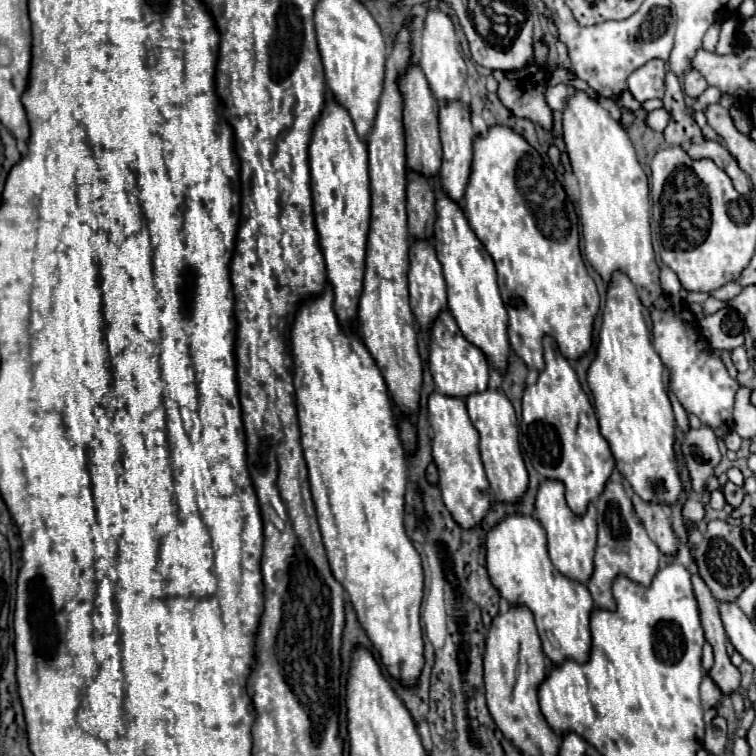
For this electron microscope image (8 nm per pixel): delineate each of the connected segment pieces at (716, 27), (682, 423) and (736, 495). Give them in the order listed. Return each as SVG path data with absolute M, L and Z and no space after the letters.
M716 22L716 24L712 24L712 26L708 28L708 32L706 32L706 36L704 36L704 44L702 44L702 48L704 48L704 50L714 52L716 42L718 42L718 32L720 32L720 24L718 24L718 22Z
M668 392L668 396L670 396L670 402L672 402L672 408L674 408L674 416L676 416L676 424L678 424L678 428L686 434L688 430L690 430L690 424L688 424L688 414L686 414L686 410L682 408L682 404L674 398L674 394L672 392Z
M728 482L722 492L724 492L724 496L726 496L726 502L728 502L732 508L738 508L738 506L742 504L742 500L744 500L744 492L742 492L738 486L734 486L732 482Z

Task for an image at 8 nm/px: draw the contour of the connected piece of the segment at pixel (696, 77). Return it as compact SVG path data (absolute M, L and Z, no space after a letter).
M688 70L684 76L684 94L690 98L698 98L704 90L708 88L708 82L704 80L704 76L696 70Z

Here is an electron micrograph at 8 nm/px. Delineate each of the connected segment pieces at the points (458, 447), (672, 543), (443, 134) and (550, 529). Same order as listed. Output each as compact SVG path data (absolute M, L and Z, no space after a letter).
M432 392L428 400L428 422L434 430L432 438L432 456L438 466L440 474L440 492L446 510L464 526L464 530L470 530L476 526L476 522L484 520L484 514L488 514L492 502L490 502L490 484L484 474L484 466L480 460L478 450L478 434L468 418L468 410L464 406L464 400L442 396L440 392Z
M636 494L632 496L632 502L638 518L642 520L648 536L656 542L658 550L666 556L676 556L680 548L680 540L672 530L670 516L664 512L664 508L660 504L644 504Z
M450 102L440 108L440 138L442 138L442 148L444 148L440 186L450 200L462 202L464 190L468 186L468 174L472 172L472 142L474 142L470 114L464 110L462 102Z
M546 480L536 496L536 520L548 534L548 552L554 568L566 578L586 584L594 572L592 558L596 548L596 506L590 504L584 516L574 516L564 500L564 484L558 480Z

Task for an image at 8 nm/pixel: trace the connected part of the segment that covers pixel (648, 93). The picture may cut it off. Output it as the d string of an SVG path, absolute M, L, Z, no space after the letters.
M650 60L628 76L628 90L638 102L664 96L664 60Z

